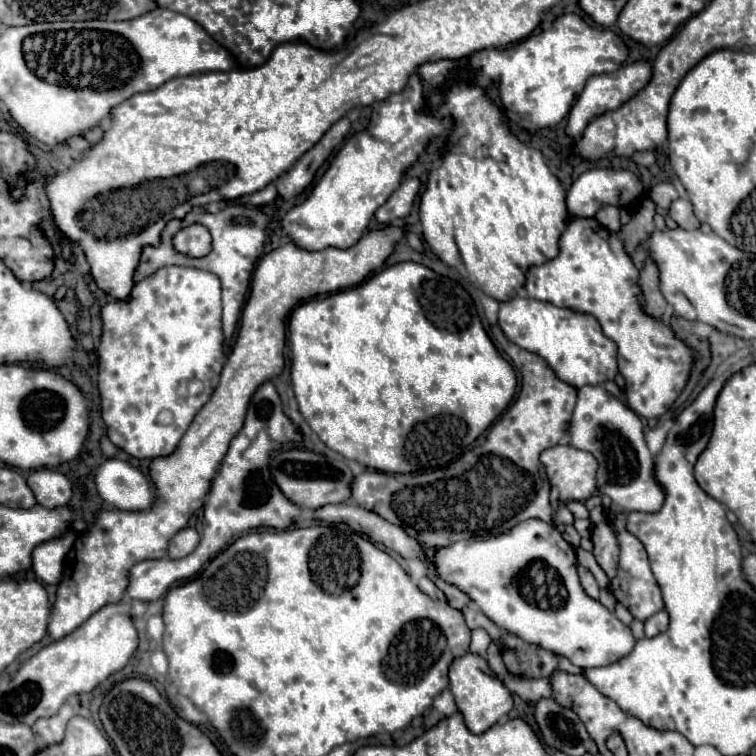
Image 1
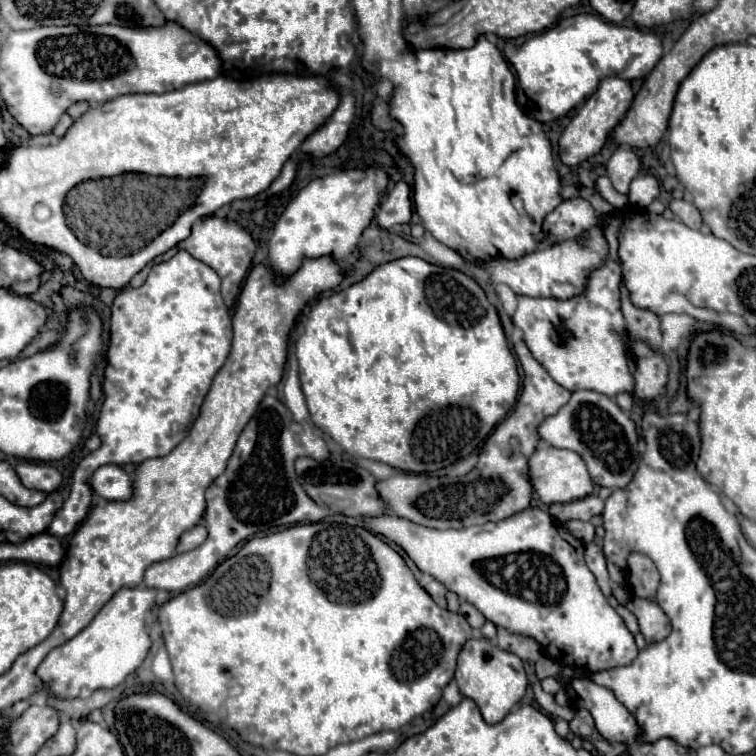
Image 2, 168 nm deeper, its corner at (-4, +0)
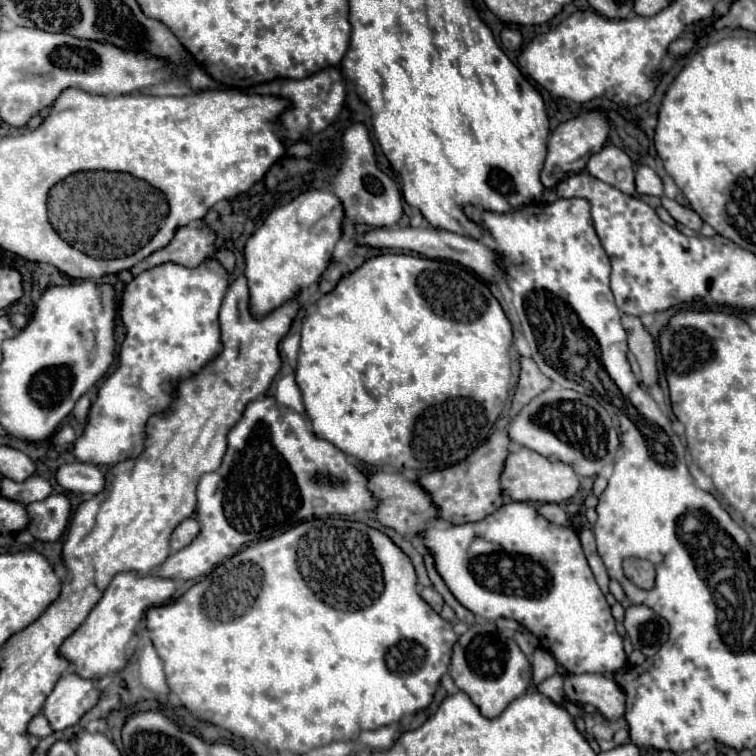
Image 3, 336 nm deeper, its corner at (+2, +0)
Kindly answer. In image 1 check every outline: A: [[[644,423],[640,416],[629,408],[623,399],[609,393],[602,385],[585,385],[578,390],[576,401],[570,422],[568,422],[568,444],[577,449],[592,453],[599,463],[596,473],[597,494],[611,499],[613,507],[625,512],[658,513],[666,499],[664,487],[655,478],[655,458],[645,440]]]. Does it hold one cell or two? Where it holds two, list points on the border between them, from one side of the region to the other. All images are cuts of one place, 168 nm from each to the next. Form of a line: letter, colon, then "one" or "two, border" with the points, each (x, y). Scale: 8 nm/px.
A: one

